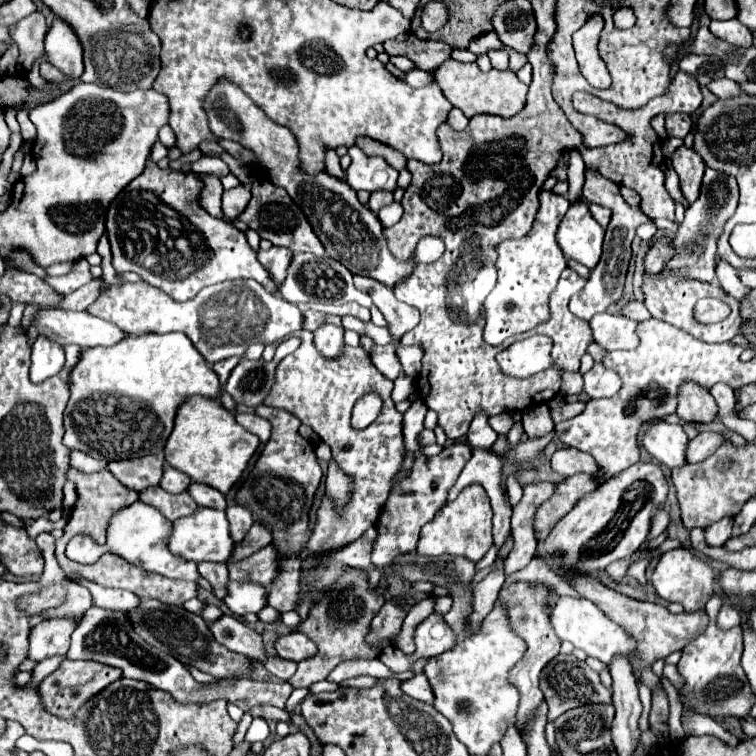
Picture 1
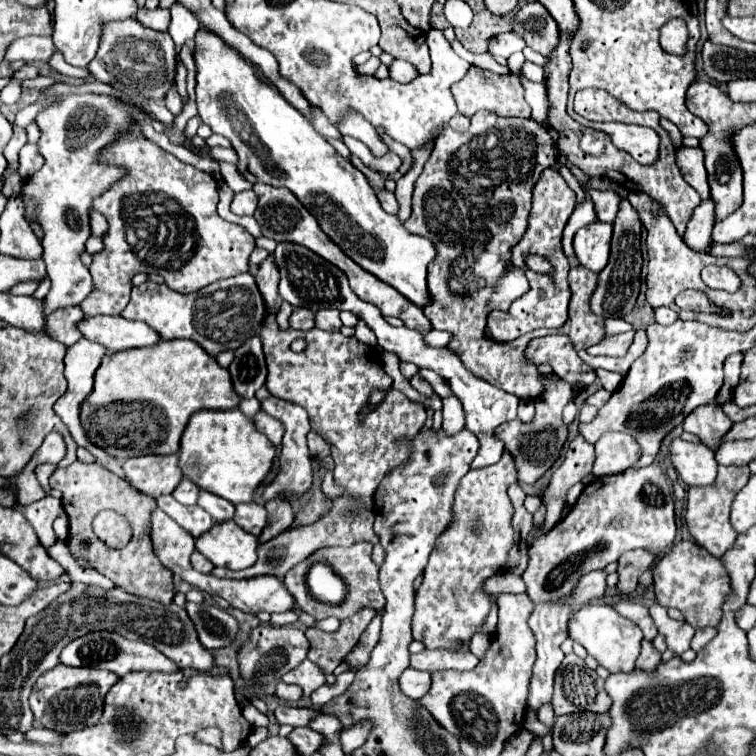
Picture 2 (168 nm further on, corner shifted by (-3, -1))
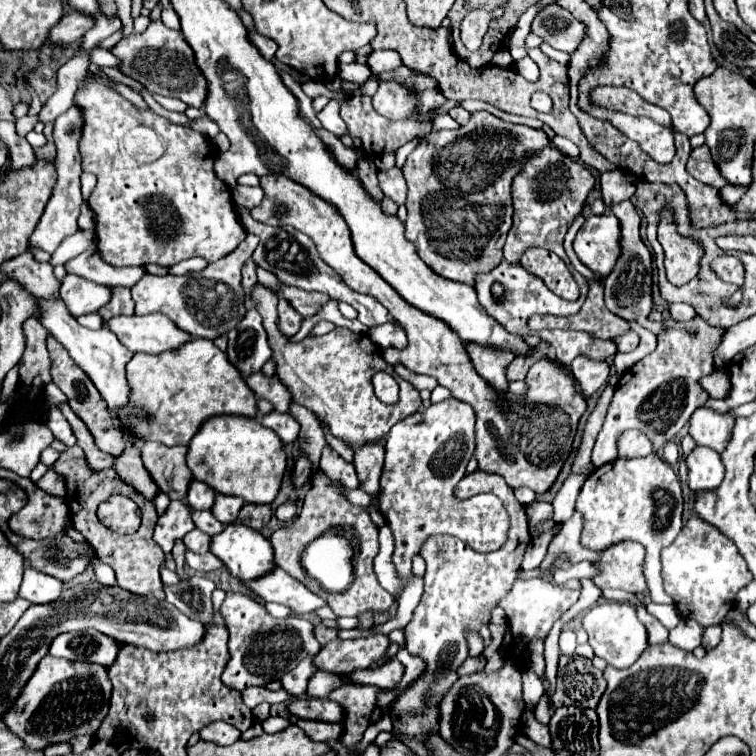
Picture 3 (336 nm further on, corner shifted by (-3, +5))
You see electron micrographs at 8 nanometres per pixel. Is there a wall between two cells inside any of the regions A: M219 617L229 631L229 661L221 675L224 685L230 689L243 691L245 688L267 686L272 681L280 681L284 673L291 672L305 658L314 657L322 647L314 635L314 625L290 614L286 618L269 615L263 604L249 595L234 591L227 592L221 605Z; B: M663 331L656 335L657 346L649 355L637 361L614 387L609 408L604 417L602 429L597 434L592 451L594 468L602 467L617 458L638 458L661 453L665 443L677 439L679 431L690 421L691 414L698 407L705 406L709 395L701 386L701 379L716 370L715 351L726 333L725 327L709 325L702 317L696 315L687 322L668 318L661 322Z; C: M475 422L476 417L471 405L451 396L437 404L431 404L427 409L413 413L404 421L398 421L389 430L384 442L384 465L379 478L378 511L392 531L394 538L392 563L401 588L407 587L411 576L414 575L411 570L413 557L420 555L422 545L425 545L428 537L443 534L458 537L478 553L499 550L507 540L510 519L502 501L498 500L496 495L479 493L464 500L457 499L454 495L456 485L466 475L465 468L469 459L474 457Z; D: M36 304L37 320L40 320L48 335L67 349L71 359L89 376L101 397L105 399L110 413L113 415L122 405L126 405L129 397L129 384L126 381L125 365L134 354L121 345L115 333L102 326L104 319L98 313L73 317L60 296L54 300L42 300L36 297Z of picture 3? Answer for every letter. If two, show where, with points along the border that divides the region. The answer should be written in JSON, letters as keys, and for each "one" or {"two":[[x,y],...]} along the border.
{"A":"one","B":{"two":[[654,451],[651,441],[640,430],[629,428],[617,437],[615,446],[618,457]]},"C":"one","D":{"two":[[76,318],[86,328],[95,329],[101,327]]}}

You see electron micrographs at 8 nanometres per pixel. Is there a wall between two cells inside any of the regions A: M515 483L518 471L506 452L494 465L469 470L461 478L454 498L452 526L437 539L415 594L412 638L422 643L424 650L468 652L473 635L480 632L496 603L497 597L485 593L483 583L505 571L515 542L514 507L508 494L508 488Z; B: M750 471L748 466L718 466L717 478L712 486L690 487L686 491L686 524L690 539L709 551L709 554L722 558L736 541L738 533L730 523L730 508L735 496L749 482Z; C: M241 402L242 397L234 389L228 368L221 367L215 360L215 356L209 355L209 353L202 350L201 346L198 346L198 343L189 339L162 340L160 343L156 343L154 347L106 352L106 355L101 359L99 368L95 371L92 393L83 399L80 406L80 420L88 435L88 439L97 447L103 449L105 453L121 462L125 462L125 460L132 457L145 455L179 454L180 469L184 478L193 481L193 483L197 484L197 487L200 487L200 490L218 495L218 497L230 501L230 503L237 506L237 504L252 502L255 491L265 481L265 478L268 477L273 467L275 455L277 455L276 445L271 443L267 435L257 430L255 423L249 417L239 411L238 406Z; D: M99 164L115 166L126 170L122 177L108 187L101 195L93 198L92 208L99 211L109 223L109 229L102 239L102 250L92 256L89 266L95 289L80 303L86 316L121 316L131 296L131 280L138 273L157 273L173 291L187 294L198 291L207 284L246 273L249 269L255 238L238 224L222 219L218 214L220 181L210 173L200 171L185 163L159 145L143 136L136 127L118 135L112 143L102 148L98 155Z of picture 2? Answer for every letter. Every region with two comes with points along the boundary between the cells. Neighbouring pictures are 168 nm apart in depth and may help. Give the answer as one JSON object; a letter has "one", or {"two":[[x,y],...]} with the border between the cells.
{"A":"one","B":"one","C":{"two":[[237,408],[218,411],[212,409],[197,411],[187,421],[179,441],[178,453]]},"D":"one"}

